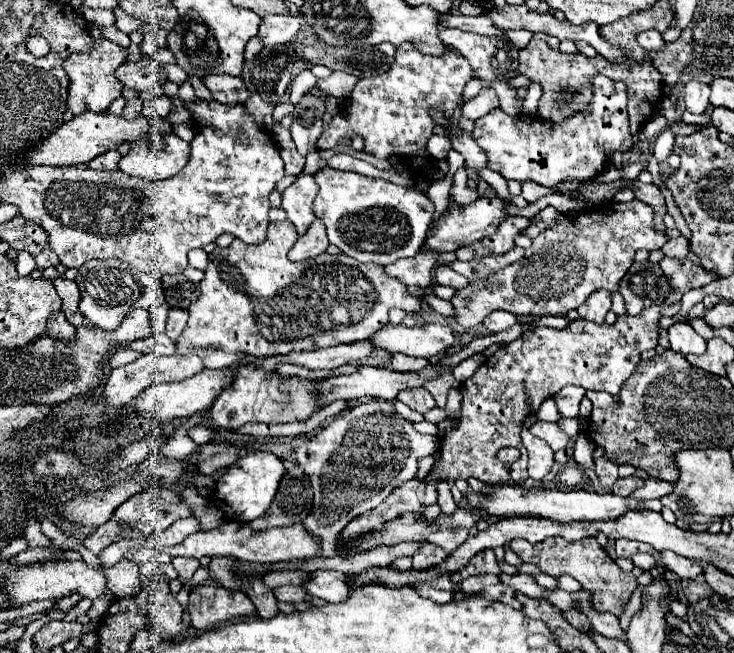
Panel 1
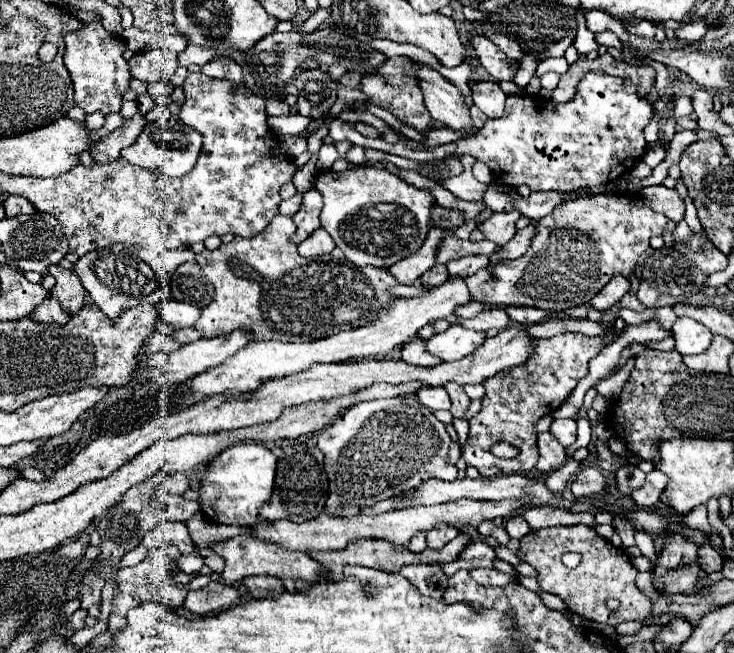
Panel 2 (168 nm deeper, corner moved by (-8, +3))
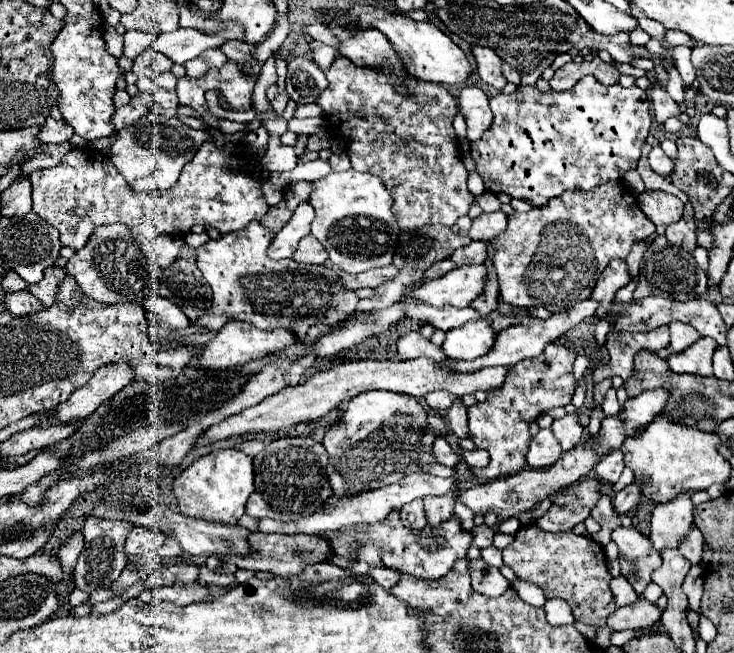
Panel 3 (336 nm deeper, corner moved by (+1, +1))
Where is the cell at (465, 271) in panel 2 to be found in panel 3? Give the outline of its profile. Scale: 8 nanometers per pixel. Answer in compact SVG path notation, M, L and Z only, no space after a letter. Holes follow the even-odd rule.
M472 242L470 246L458 248L450 260L456 266L470 266L470 264L484 264L486 260L486 242Z

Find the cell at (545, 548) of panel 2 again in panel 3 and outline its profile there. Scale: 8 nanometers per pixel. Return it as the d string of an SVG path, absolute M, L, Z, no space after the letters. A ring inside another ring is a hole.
M530 524L516 532L514 542L502 552L502 556L504 564L510 566L520 580L542 588L548 600L566 600L578 622L606 626L608 616L616 610L616 602L610 592L610 582L614 576L610 574L604 548L590 540L590 536L578 536L574 532L552 534L536 524Z

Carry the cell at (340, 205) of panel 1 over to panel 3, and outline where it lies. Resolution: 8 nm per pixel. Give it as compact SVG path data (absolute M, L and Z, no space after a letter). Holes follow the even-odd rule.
M354 168L346 172L330 172L326 178L312 182L310 204L316 210L312 234L326 248L334 266L358 274L392 264L402 230L392 214L392 192L378 176L356 172Z

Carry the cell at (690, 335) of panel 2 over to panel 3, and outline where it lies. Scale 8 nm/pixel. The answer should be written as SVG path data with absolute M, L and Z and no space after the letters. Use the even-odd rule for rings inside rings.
M670 322L668 328L670 328L670 350L674 354L684 352L686 346L694 344L700 338L698 330L694 330L692 326L688 326L684 322Z

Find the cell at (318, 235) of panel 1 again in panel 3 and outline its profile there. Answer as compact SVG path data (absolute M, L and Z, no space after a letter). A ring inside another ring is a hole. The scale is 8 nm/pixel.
M310 234L304 236L298 244L298 250L292 256L296 262L304 262L304 264L324 264L328 254L324 250L324 246Z

